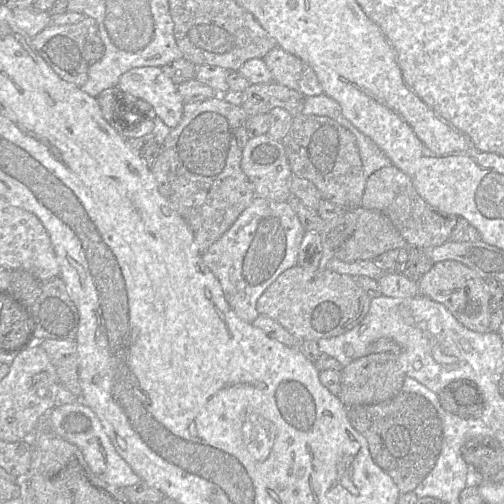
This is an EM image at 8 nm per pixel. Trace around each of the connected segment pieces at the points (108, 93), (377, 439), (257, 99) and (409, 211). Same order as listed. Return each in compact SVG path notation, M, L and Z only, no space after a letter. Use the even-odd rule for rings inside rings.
M117 86L103 90L96 98L104 119L123 134L124 129L126 129L125 125L130 125L131 123L131 111L135 111L135 103L138 99L125 93ZM123 113L125 113L125 120L127 120L129 124L124 125L118 121L117 115Z
M401 391L394 398L378 404L349 406L346 413L351 425L367 440L374 462L392 478L401 493L414 491L435 466L445 437L437 410L423 396Z
M270 82L268 84L250 84L243 93L244 101L241 107L247 116L269 113L273 108L280 107L295 117L302 113L306 98L306 96L300 92L275 82Z
M393 164L380 168L366 179L360 205L385 214L406 241L408 247L441 246L449 240L459 218L427 203L417 192L412 179Z

